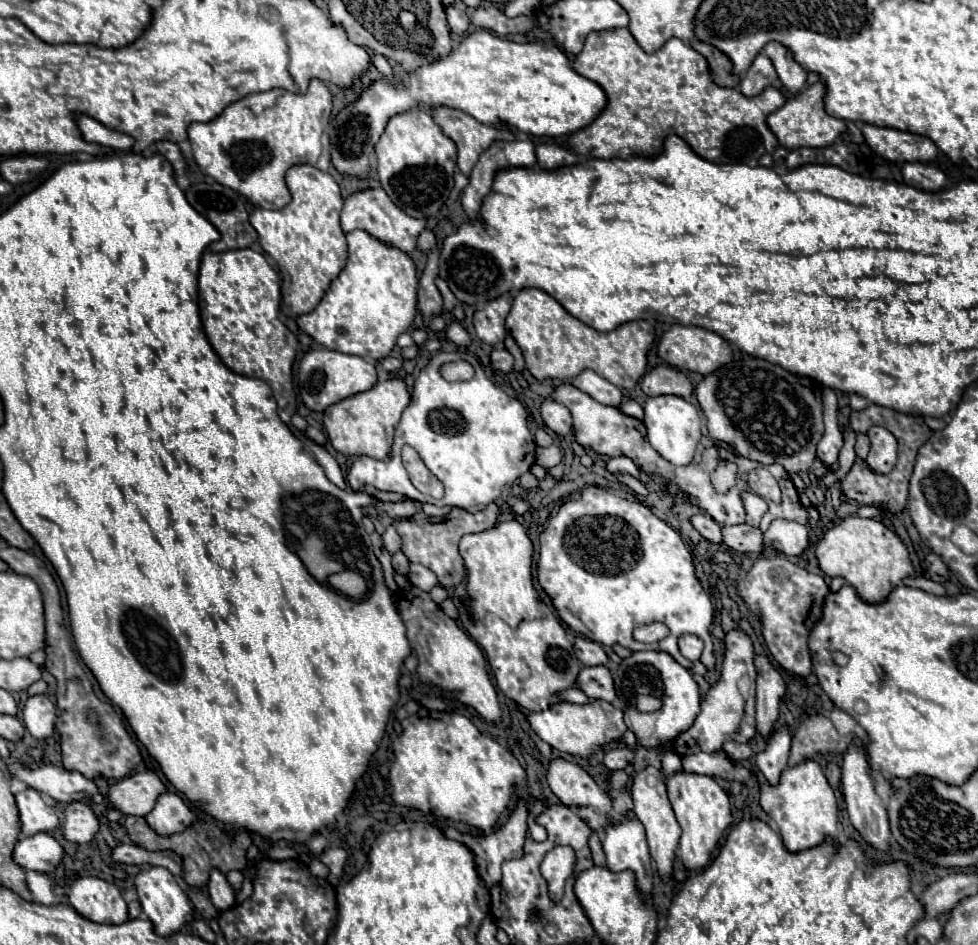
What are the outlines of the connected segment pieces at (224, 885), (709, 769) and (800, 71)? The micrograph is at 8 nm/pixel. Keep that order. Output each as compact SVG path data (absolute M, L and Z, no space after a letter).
M217 869L211 871L207 891L209 891L209 899L211 899L211 903L215 905L217 911L231 909L231 905L235 903L235 893L233 893L231 885L227 883L225 875L221 871L217 871Z
M723 751L717 753L697 753L697 755L687 755L683 757L683 771L687 773L703 773L703 775L719 775L729 781L745 781L751 771L731 763Z
M767 43L765 45L765 55L771 59L775 71L777 71L777 77L781 79L783 87L789 91L789 93L797 93L805 87L805 81L807 81L807 71L793 61L793 55L781 45L781 43Z

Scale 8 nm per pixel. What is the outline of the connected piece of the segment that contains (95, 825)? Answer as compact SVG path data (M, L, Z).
M73 801L65 807L65 821L61 825L61 837L73 843L89 843L99 831L99 819L87 803Z

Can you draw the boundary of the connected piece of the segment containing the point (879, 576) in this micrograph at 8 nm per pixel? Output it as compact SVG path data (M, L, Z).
M847 517L839 525L831 527L815 549L819 567L825 575L843 577L865 603L883 603L887 595L909 575L913 565L905 543L877 519Z

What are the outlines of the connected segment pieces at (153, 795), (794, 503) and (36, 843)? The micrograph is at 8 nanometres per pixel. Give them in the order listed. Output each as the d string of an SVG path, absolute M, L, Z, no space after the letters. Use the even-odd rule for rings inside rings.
M153 771L135 773L109 787L107 807L117 809L123 815L145 817L161 793L165 793L165 785Z
M771 465L769 471L773 473L773 477L777 479L781 491L783 491L783 501L777 503L769 503L769 511L765 513L765 529L771 525L771 521L775 519L787 519L787 521L797 521L801 525L809 525L809 513L801 507L799 503L799 495L795 485L791 483L787 471L781 465Z
M47 833L21 837L13 849L13 861L31 871L51 873L63 857L63 847Z

